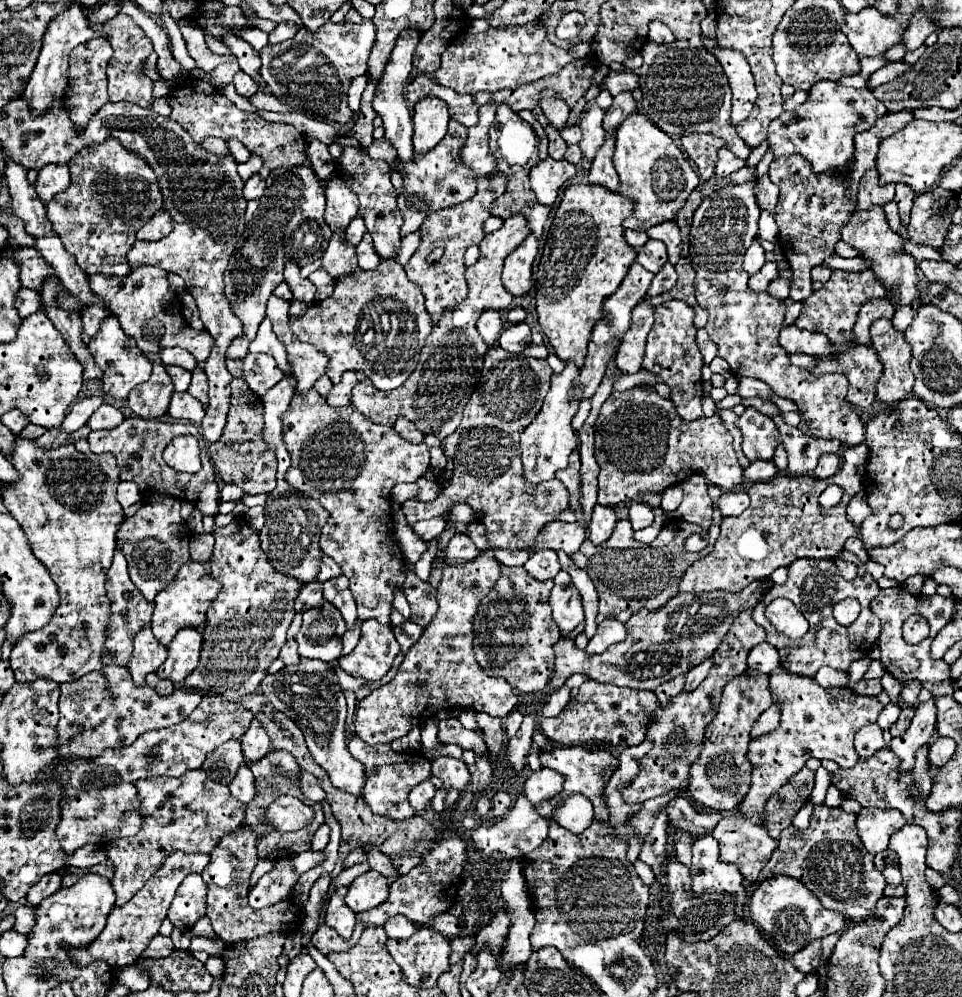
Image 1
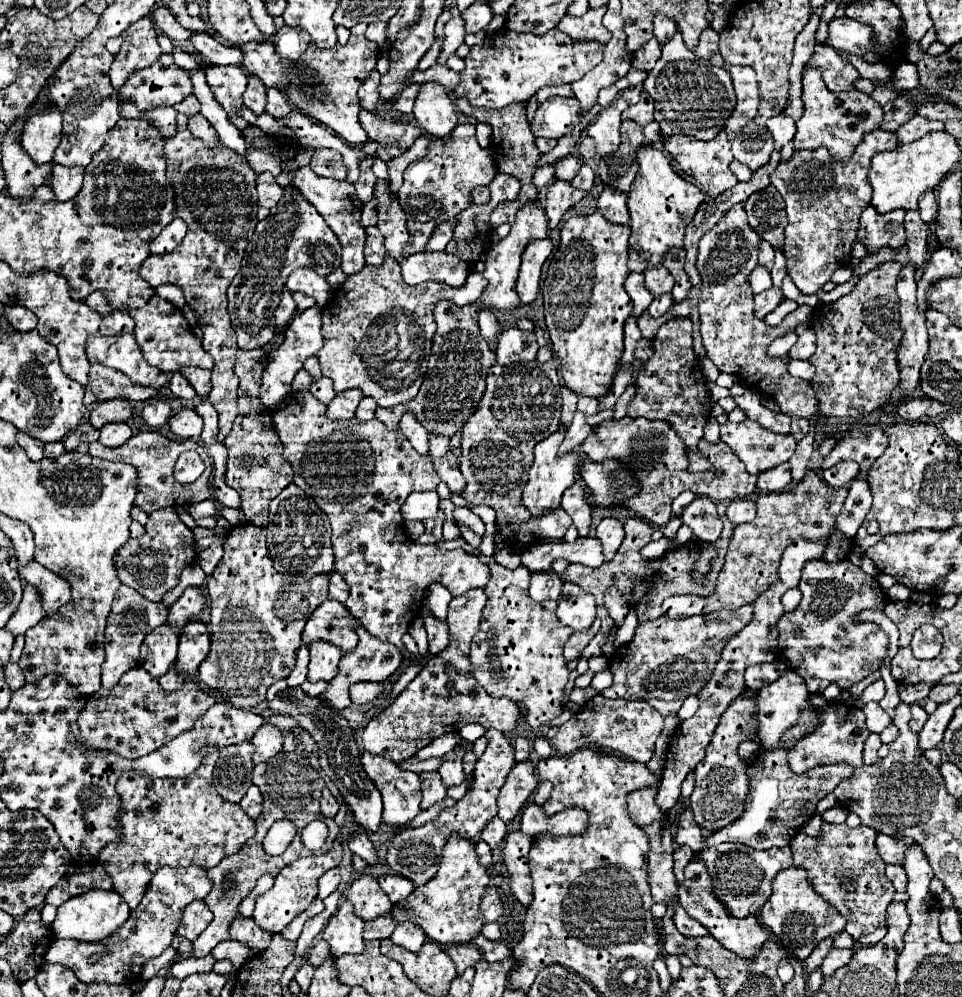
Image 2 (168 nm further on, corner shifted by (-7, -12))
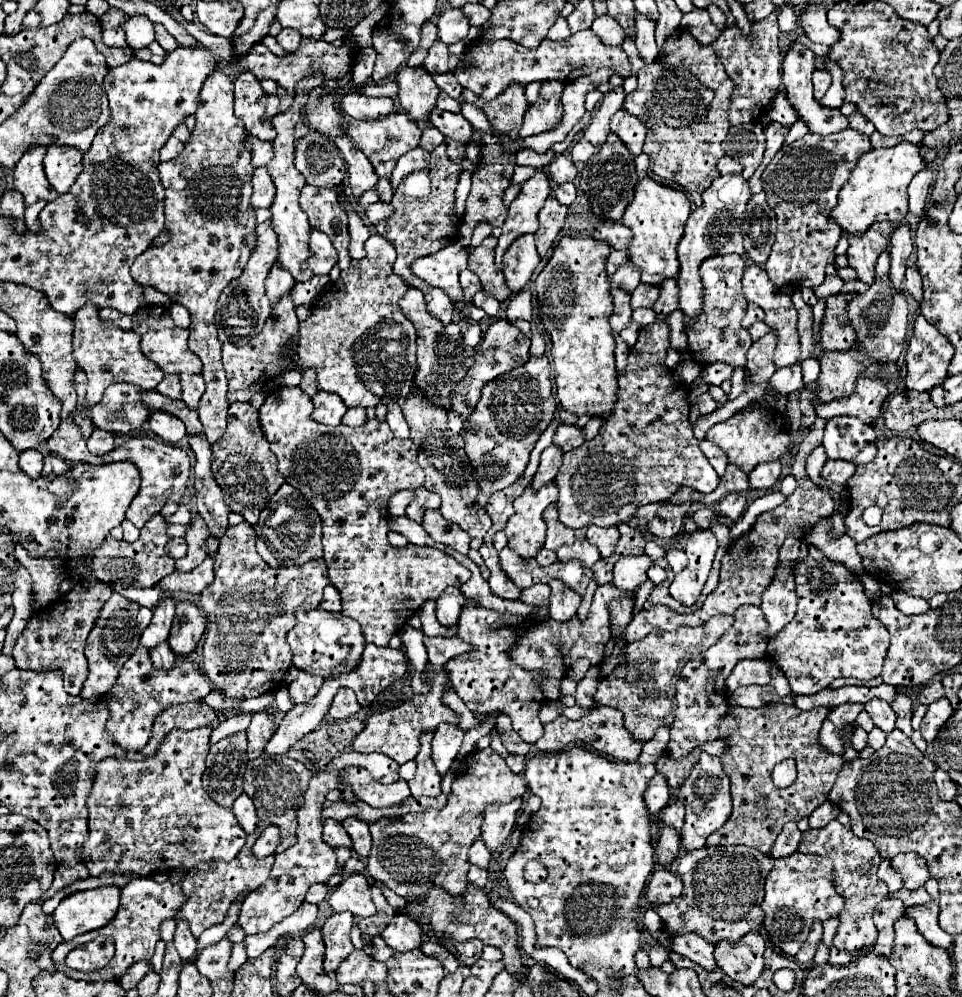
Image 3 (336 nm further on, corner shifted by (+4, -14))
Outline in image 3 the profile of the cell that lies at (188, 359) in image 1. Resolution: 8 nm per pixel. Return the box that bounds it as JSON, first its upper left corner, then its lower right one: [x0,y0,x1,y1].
[180,374,204,408]

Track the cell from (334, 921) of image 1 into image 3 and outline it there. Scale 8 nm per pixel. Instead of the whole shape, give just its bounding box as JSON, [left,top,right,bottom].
[322,912,354,972]

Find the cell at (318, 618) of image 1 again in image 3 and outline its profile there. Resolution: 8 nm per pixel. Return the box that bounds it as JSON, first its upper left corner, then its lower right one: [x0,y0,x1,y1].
[288,672,324,704]

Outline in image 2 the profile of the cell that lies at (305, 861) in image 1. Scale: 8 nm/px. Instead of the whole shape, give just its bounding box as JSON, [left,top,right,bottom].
[319,870,341,900]

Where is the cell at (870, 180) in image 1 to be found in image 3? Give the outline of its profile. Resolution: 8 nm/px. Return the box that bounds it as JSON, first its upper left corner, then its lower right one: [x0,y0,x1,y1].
[846,220,896,284]

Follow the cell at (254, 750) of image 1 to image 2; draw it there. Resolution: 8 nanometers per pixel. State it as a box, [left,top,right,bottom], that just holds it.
[251,722,283,764]

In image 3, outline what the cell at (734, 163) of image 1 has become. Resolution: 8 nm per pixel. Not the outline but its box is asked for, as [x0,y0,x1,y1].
[718,156,742,174]

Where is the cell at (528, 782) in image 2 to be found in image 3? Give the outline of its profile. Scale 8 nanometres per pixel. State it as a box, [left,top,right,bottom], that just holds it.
[482,796,524,854]

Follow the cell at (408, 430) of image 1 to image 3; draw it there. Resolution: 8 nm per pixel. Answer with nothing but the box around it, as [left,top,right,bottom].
[386,402,410,438]

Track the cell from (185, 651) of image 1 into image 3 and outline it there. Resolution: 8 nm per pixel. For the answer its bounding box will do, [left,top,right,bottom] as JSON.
[168,602,206,658]

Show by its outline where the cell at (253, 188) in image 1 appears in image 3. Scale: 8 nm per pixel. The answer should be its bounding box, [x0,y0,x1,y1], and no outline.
[252,168,274,208]

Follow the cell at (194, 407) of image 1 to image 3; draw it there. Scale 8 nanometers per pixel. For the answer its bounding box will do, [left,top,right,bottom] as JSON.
[150,412,186,444]

